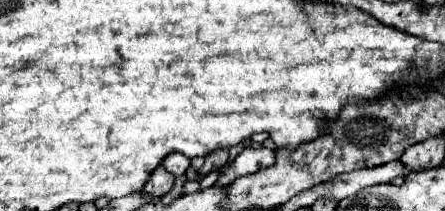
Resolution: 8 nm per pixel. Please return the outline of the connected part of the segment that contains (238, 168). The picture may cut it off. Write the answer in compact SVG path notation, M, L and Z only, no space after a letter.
M247 147L247 149L243 149L243 151L237 155L237 159L219 175L217 185L231 185L237 177L255 173L255 171L259 171L261 167L269 167L269 165L273 165L273 161L275 161L275 155L273 155L271 149L265 149L265 147L261 147L261 149L251 149L251 147Z

